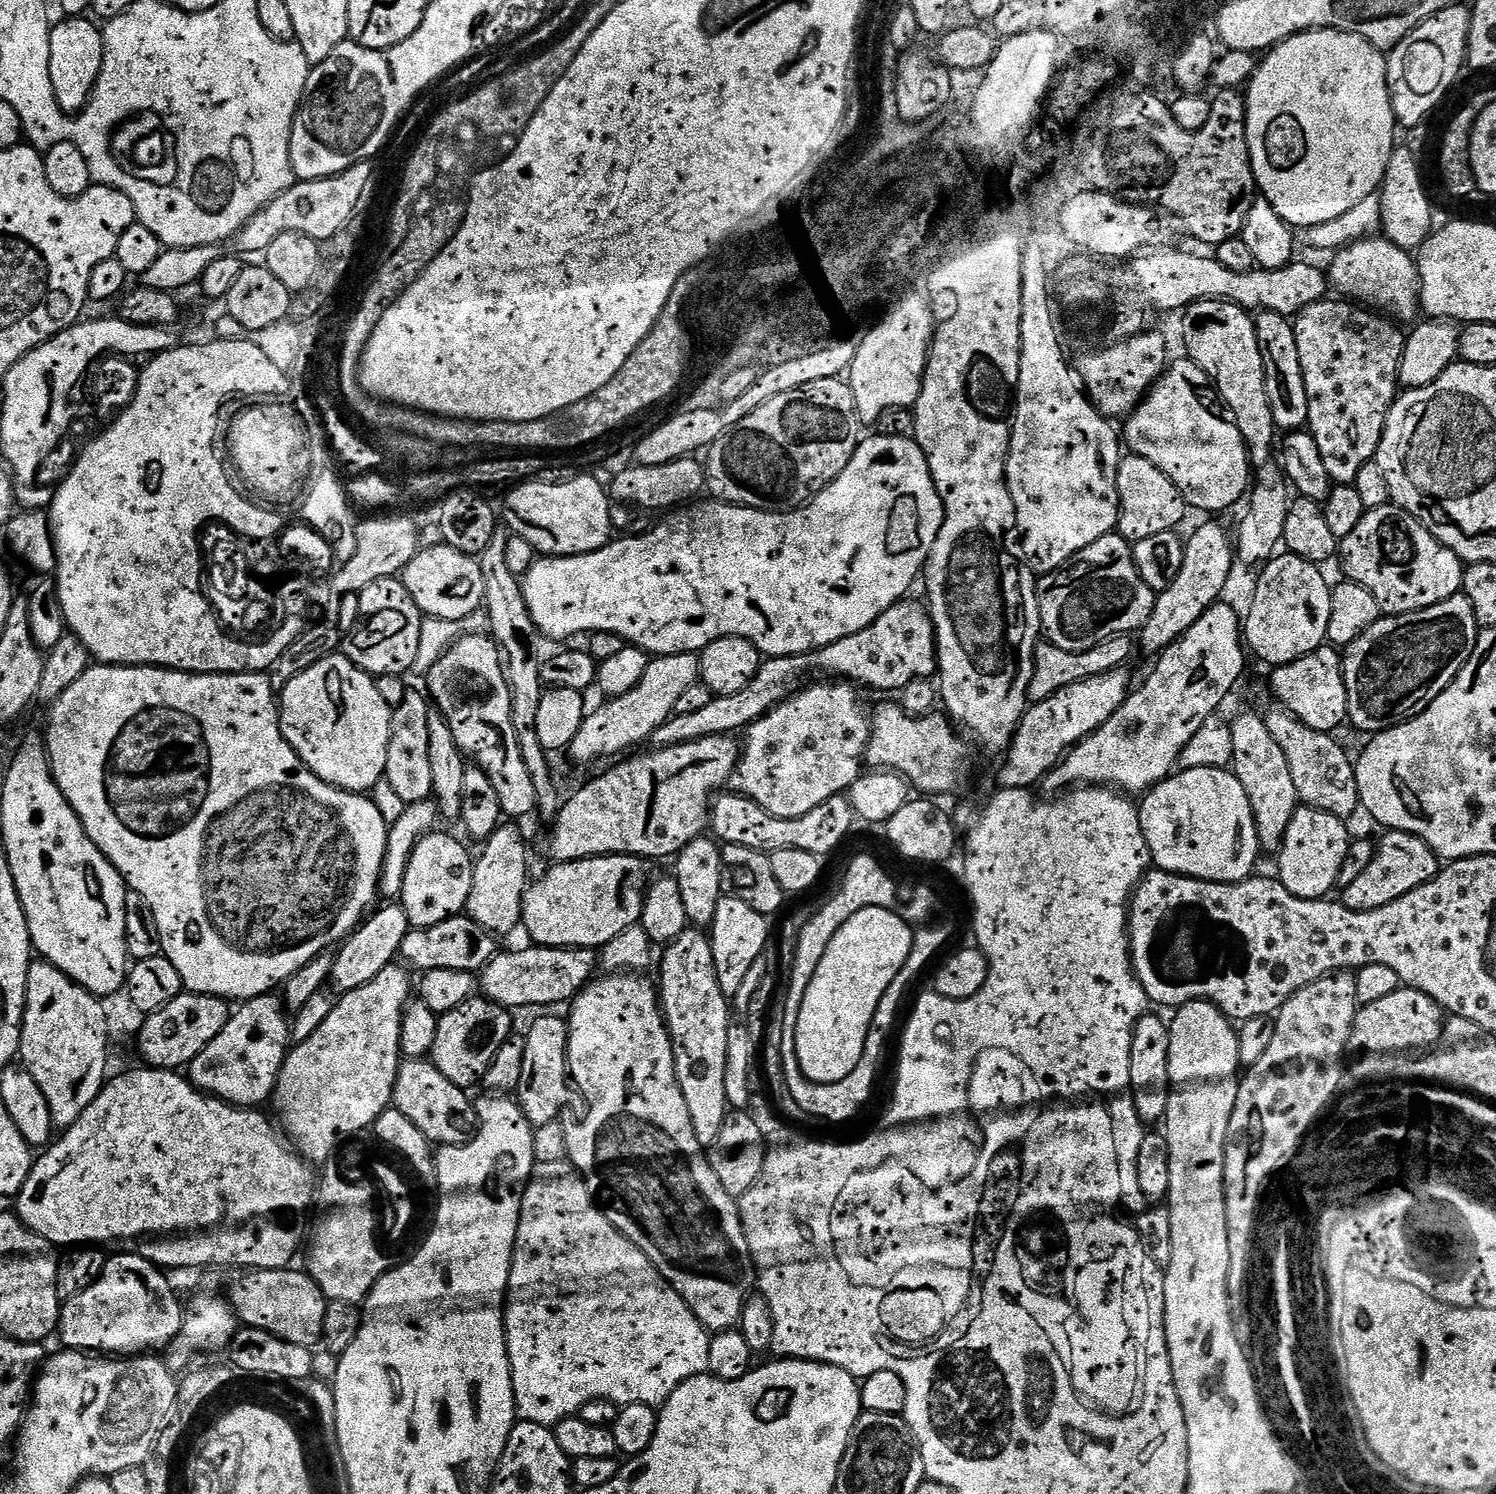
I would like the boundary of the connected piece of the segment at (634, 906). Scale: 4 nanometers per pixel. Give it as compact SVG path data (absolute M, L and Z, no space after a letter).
M590 856L587 860L565 860L556 862L551 865L553 868L545 874L544 880L529 883L528 889L524 891L524 918L522 921L523 931L528 931L529 941L533 945L554 948L593 948L595 950L603 949L614 938L618 938L618 934L622 934L622 930L627 928L635 928L639 925L640 915L644 909L644 894L650 883L650 875L648 876L649 865L638 856Z

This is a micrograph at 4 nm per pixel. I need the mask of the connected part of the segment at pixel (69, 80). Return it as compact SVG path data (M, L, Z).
M64 18L61 24L51 29L48 34L50 46L50 86L54 86L54 98L61 110L69 114L83 112L92 97L94 86L100 77L104 61L104 34L99 27L88 21L88 18Z

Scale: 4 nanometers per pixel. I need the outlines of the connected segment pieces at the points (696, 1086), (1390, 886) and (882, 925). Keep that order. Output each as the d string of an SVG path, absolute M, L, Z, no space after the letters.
M689 926L663 952L664 957L658 960L660 1006L664 1009L664 1020L672 1039L678 1086L682 1090L682 1098L686 1098L686 1110L690 1110L694 1134L700 1147L707 1150L712 1147L714 1138L718 1138L722 1122L726 1122L730 1111L726 1098L730 1000L722 994L722 986L718 986L714 950L707 931Z
M1391 830L1385 831L1383 835L1384 837L1376 844L1376 853L1370 866L1366 866L1366 870L1362 870L1362 874L1358 874L1358 878L1354 878L1354 882L1350 882L1350 886L1342 890L1342 902L1350 910L1355 912L1378 910L1410 894L1410 890L1418 890L1418 886L1430 882L1440 873L1441 861L1431 846L1420 837L1411 836L1408 832Z
M891 908L858 910L826 946L822 962L812 975L810 986L798 1010L796 1053L802 1074L815 1084L842 1082L860 1059L868 1031L876 1018L882 994L898 978L912 949L913 925Z

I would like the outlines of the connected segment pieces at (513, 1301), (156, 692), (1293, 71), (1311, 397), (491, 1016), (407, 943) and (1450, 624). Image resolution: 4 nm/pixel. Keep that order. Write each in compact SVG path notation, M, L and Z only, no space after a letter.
M568 1160L562 1162L546 1162L537 1164L532 1169L532 1177L522 1198L520 1211L520 1225L516 1235L516 1250L512 1254L512 1269L508 1279L507 1308L504 1312L504 1332L508 1335L508 1357L512 1367L512 1381L514 1382L514 1398L516 1399L516 1415L520 1420L529 1420L535 1424L554 1426L568 1416L580 1413L582 1406L591 1400L609 1400L621 1406L626 1404L650 1404L659 1406L665 1404L690 1378L701 1375L702 1372L702 1329L696 1323L696 1316L686 1306L686 1302L662 1278L662 1274L646 1258L630 1238L626 1238L606 1218L604 1209L599 1207L595 1196L588 1188L584 1177L577 1172L576 1167Z
M97 663L89 666L66 694L51 701L52 713L46 731L48 762L56 785L78 814L88 837L118 869L125 885L150 902L150 910L154 910L158 922L161 953L174 962L184 988L198 996L223 996L229 1002L269 995L312 959L329 951L334 946L331 944L339 945L360 927L378 900L390 827L372 798L322 782L318 774L305 766L282 734L278 696L275 691L272 693L273 681L266 677L258 672L193 674L167 668Z
M1313 28L1310 32L1300 32L1296 36L1286 38L1281 44L1275 44L1263 53L1255 72L1247 82L1244 109L1248 153L1252 159L1257 189L1262 193L1263 199L1268 200L1270 206L1274 206L1274 210L1278 210L1280 217L1293 229L1299 230L1330 222L1338 218L1338 214L1346 214L1346 210L1358 206L1362 198L1377 195L1378 189L1383 185L1386 166L1392 157L1393 148L1398 144L1398 125L1392 109L1392 93L1388 90L1388 62L1381 49L1373 46L1368 40L1363 40L1358 34L1339 32L1337 28Z
M1332 299L1303 308L1294 320L1308 399L1306 428L1318 442L1333 485L1355 485L1358 470L1376 459L1388 412L1396 402L1406 336L1391 319L1375 311Z
M473 995L464 1004L439 1017L438 1034L434 1034L430 1062L446 1078L450 1078L454 1086L472 1090L475 1084L479 1085L483 1081L498 1050L502 1050L509 1036L513 1035L512 1016L513 1013L504 1006L483 995Z
M461 914L446 918L446 922L438 922L438 926L412 928L402 942L399 959L409 969L417 968L417 973L420 974L432 970L454 970L476 974L487 967L497 954L496 944L497 937L474 923L467 914Z
M1462 594L1417 612L1385 615L1374 622L1342 656L1350 724L1360 732L1375 734L1422 714L1470 662L1477 635L1474 606Z

